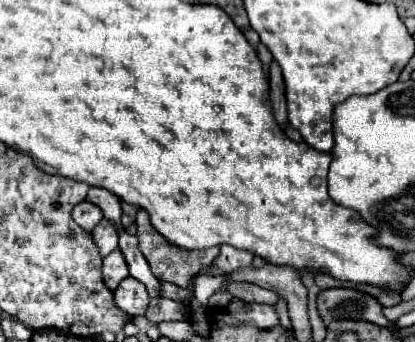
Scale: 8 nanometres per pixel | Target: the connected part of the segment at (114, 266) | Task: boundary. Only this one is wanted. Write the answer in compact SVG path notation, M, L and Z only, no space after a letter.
M114 249L108 257L104 257L102 263L102 279L108 289L116 289L118 283L128 275L128 265L120 253L120 249Z

